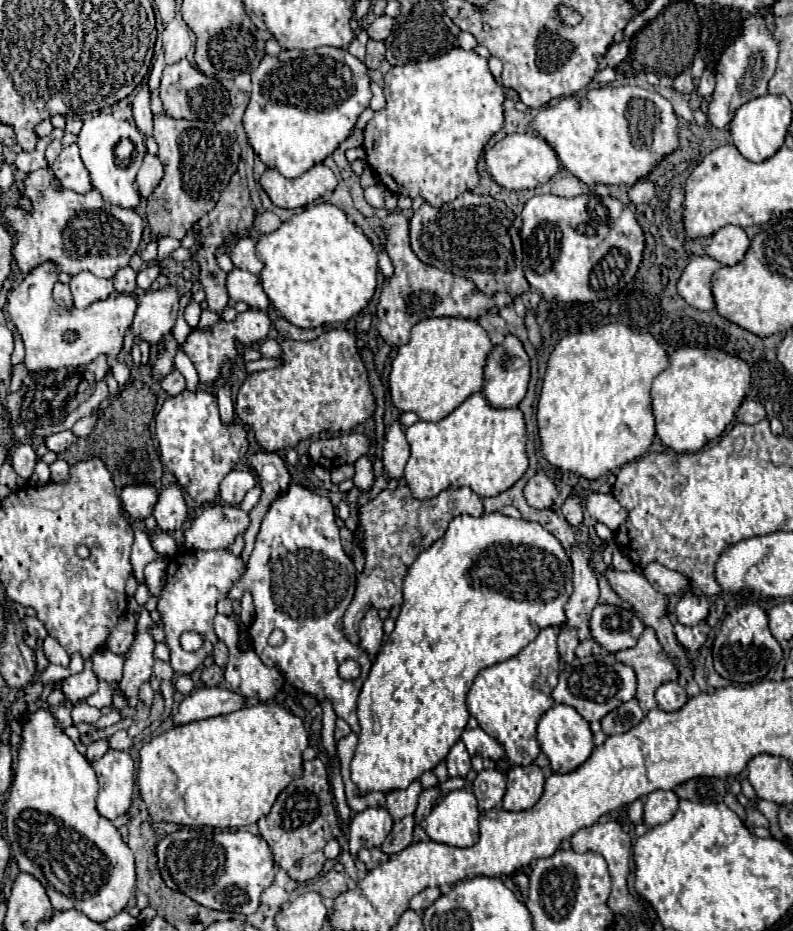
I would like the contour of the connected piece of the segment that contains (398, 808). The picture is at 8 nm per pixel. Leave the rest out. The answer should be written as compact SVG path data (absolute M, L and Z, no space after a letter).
M414 780L406 790L392 790L386 796L386 808L390 812L390 816L394 818L394 822L402 820L404 816L414 814L418 798L422 792L422 784L418 780Z

